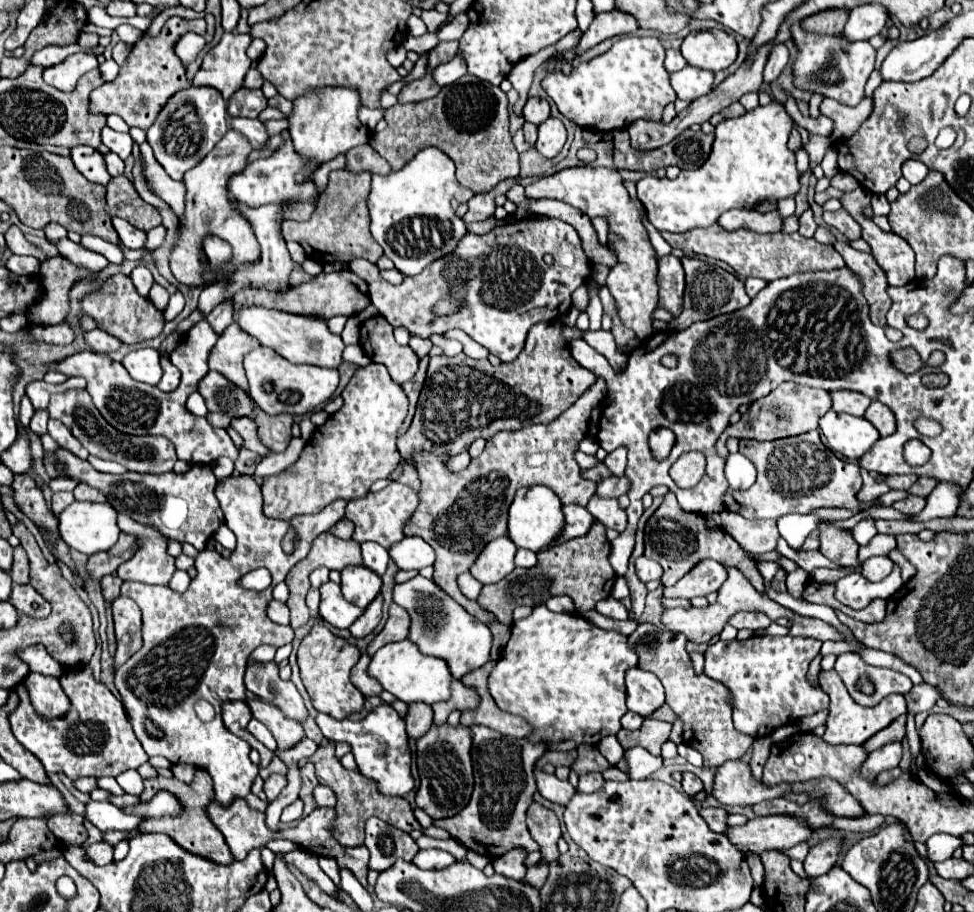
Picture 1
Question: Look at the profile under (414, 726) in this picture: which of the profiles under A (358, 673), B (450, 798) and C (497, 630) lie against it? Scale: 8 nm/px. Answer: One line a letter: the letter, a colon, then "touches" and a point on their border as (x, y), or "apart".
A: apart
B: touches (425, 732)
C: apart

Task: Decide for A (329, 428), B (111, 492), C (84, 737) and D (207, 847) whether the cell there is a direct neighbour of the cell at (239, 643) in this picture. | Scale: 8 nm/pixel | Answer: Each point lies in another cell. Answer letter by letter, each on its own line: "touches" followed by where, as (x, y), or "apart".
A: touches (296, 515)
B: touches (219, 504)
C: touches (132, 728)
D: touches (208, 773)

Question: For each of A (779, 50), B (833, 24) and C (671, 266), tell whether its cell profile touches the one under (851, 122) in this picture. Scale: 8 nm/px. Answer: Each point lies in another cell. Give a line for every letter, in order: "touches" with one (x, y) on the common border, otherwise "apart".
A: apart
B: apart
C: apart

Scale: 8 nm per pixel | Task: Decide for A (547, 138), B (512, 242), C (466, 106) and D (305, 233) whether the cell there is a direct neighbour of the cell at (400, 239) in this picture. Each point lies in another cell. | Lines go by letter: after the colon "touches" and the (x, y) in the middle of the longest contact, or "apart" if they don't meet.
A: apart
B: touches (437, 258)
C: touches (448, 156)
D: touches (369, 218)

